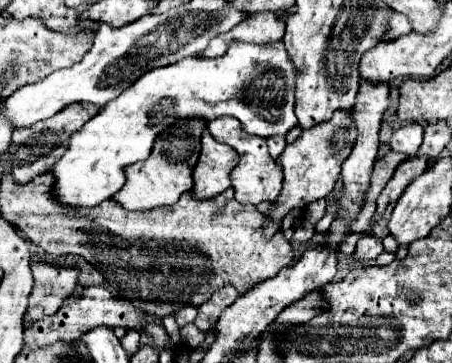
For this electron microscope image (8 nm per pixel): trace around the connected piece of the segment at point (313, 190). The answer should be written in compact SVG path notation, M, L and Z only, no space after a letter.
M339 111L329 121L303 131L291 145L285 147L285 151L277 159L277 163L283 167L283 173L285 173L283 191L277 197L277 201L273 201L273 207L265 213L265 221L263 221L265 239L271 239L281 229L281 223L289 213L293 213L295 209L303 213L303 209L309 203L323 199L333 191L337 179L341 177L341 165L351 153L355 135L357 135L355 125L349 119L351 119L351 113Z

